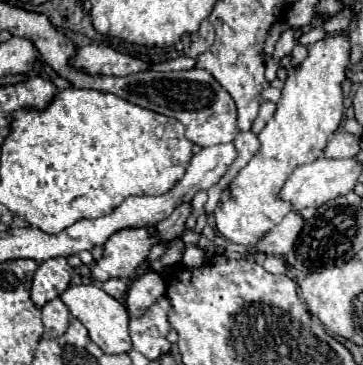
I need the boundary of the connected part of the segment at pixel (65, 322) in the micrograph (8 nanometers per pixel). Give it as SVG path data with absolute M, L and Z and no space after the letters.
M53 299L49 301L43 309L43 325L45 325L45 333L43 333L43 339L59 339L67 327L69 327L69 311L65 309L63 301L61 299Z

